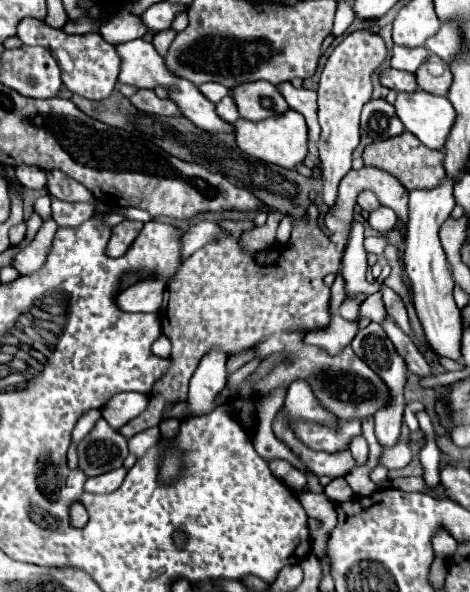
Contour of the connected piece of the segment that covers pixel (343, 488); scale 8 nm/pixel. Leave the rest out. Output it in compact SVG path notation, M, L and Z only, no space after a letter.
M335 478L327 488L325 488L325 496L333 502L347 502L347 500L353 500L355 494L353 490L349 488L349 484L343 480L343 478Z

